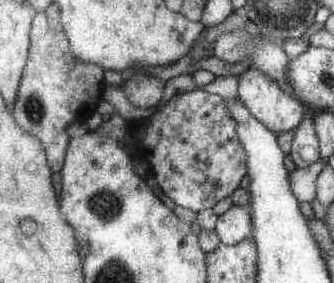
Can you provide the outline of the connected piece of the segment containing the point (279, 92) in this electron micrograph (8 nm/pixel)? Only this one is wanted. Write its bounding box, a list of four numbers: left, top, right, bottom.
[237,68,307,136]

